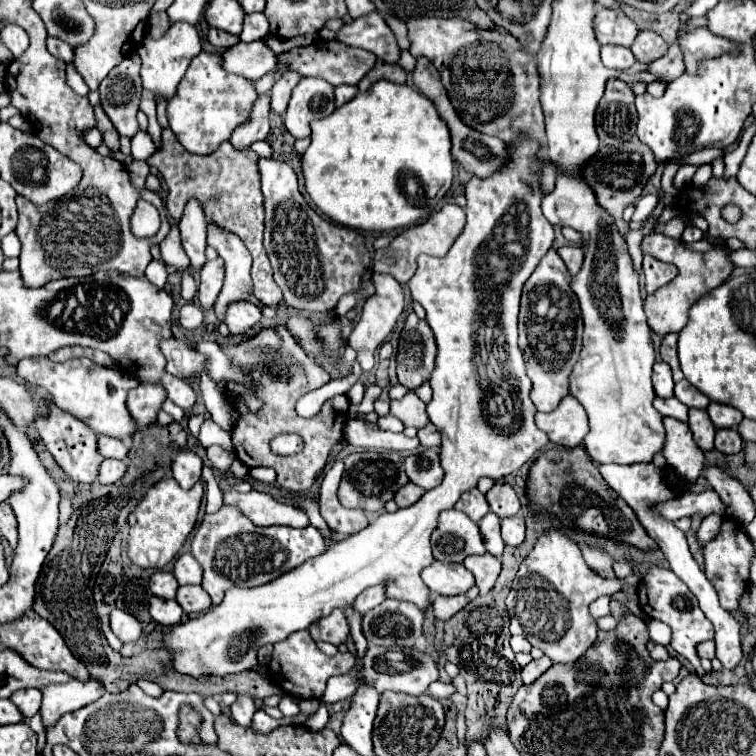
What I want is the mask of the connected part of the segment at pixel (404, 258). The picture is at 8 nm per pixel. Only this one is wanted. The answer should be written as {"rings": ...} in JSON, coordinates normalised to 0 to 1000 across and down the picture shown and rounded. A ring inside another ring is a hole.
{"rings":[[[594,269],[589,271],[583,279],[578,279],[575,284],[570,284],[560,298],[549,298],[549,300],[541,300],[536,303],[533,308],[528,308],[517,321],[515,327],[509,329],[499,329],[496,332],[496,340],[493,340],[493,358],[499,361],[515,361],[520,364],[530,377],[536,377],[544,364],[549,361],[549,343],[557,337],[557,335],[565,335],[565,337],[575,337],[575,340],[589,340],[591,332],[597,329],[597,324],[602,321],[602,316],[610,311],[615,300],[615,279],[602,271],[602,269]]]}

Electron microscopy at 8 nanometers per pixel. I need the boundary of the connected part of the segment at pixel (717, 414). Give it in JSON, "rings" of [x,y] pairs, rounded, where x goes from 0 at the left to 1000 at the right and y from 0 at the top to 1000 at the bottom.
{"rings":[[[940,533],[935,538],[935,546],[948,567],[959,567],[959,565],[972,567],[983,554],[983,546],[978,541],[967,538],[967,536],[956,536],[956,533]]]}

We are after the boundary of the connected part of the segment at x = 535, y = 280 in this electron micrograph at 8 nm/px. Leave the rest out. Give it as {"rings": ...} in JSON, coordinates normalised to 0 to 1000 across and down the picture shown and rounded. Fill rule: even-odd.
{"rings":[[[734,329],[713,345],[692,380],[687,411],[687,462],[697,483],[697,496],[705,504],[702,530],[710,544],[731,544],[753,520],[753,493],[766,475],[771,443],[771,422],[763,390],[755,382],[755,364]]]}

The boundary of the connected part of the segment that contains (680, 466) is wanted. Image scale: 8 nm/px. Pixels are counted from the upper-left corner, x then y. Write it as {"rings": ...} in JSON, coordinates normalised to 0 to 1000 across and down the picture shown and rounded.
{"rings":[[[880,552],[877,560],[882,570],[877,602],[882,612],[903,631],[905,643],[913,646],[933,618],[930,597],[919,589],[909,560],[888,554],[888,552]]]}

